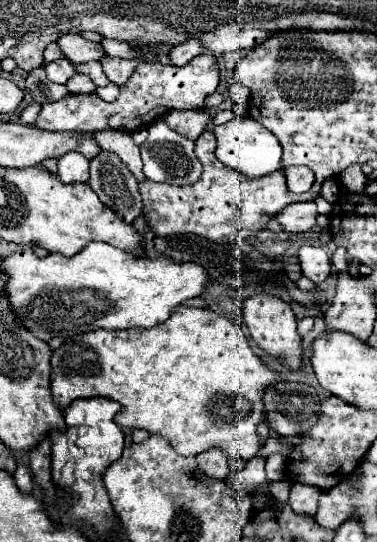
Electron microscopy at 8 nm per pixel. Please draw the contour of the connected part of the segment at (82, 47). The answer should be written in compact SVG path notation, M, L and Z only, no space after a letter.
M64 34L58 38L58 46L62 54L72 60L72 62L90 62L90 60L100 60L104 56L104 48L96 42L88 42L80 34Z

